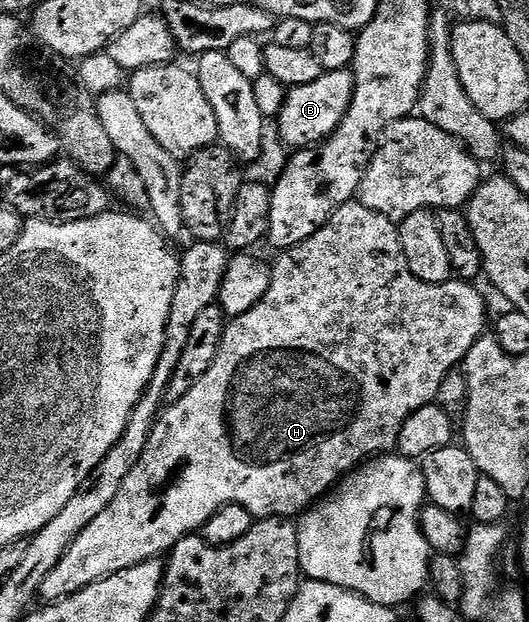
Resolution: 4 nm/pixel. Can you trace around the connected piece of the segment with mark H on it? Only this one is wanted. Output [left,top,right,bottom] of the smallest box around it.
[39,200,486,604]

